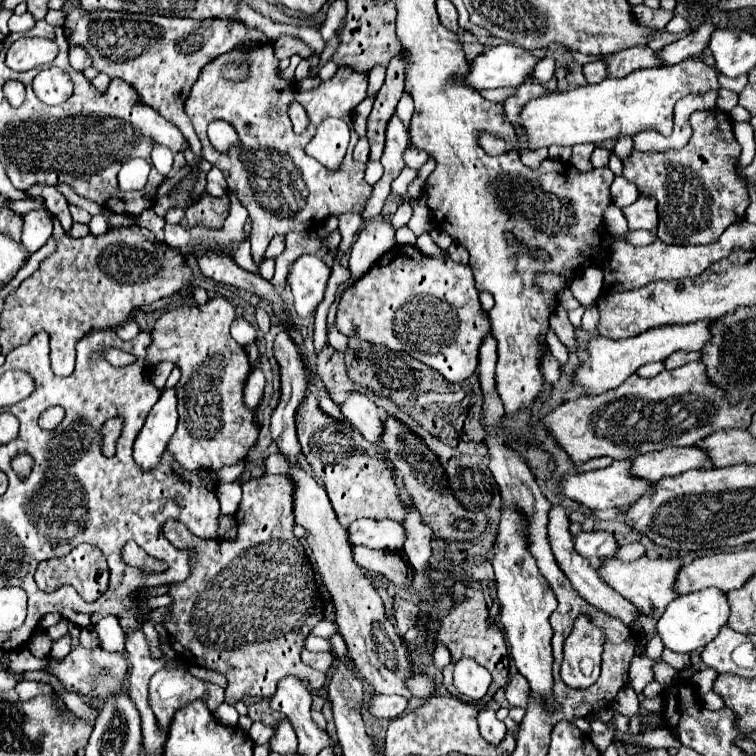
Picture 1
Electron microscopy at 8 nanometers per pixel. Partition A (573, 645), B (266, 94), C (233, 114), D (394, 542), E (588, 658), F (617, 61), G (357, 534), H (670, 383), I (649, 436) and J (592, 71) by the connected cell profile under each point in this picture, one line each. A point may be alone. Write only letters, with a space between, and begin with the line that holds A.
A E
B C
D G
F
H I
J

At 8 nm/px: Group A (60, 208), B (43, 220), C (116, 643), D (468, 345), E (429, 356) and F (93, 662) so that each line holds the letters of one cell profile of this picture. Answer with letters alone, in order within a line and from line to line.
A
B
C
D E
F

